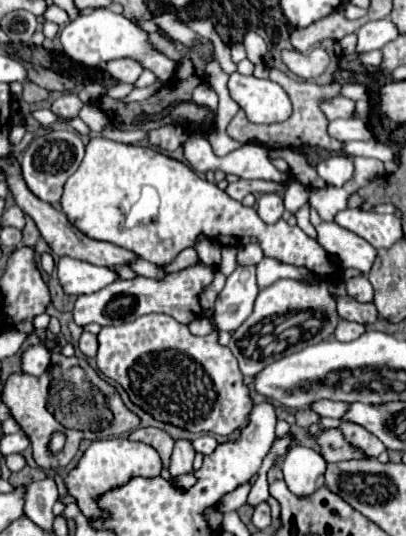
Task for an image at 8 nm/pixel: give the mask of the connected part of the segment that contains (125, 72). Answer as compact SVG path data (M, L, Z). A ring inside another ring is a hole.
M119 58L119 60L109 60L107 62L107 72L119 82L133 84L139 78L139 74L143 72L143 68L141 68L139 62L131 60L131 58Z

